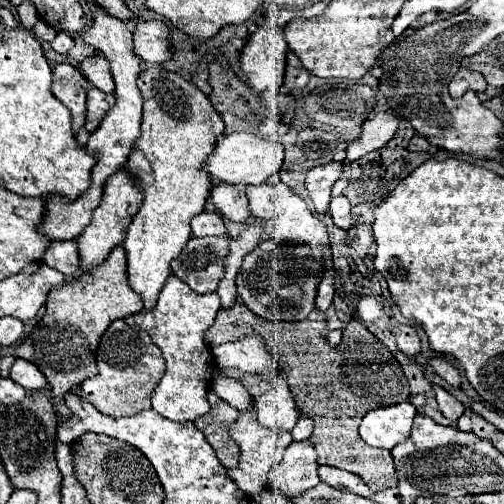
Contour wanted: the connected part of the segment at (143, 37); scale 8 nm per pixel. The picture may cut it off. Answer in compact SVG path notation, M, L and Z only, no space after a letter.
M142 21L134 29L134 51L142 61L164 63L172 59L170 29L162 21Z

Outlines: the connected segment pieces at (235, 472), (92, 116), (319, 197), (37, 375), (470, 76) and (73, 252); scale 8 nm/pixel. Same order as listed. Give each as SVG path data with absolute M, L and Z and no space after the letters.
M248 411L248 413L240 413L238 421L230 427L230 437L240 445L240 461L236 469L228 469L228 475L236 481L236 485L248 493L250 497L256 497L260 491L264 491L266 487L270 487L270 461L268 459L280 459L286 451L286 447L292 443L292 437L288 431L280 431L280 429L266 429L256 421L256 411Z
M90 89L88 91L88 113L86 113L86 129L92 133L100 121L106 117L106 113L114 107L114 95L112 93L104 93L100 89Z
M328 163L328 165L320 165L320 167L314 167L308 171L306 189L314 203L316 213L328 211L332 185L340 179L342 173L344 173L344 163Z
M16 359L16 363L10 369L10 379L14 379L18 385L22 385L28 391L40 391L48 383L44 373L26 359Z
M460 67L449 84L448 91L452 97L460 97L468 89L472 91L484 91L486 89L486 79L478 75L478 71L470 71L468 67Z
M52 241L44 255L44 263L68 277L78 277L78 245L76 241Z

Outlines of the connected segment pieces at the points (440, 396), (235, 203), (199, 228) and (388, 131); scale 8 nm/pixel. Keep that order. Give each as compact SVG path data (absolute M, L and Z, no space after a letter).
M434 387L436 391L436 401L438 401L438 411L450 419L450 421L456 421L462 413L464 413L464 405L460 401L456 401L448 391L444 391L442 387Z
M216 185L210 191L210 199L216 211L234 223L246 223L250 217L248 197L242 185Z
M202 211L200 215L196 215L192 221L192 233L196 237L206 237L206 235L222 235L226 233L226 227L222 223L222 217L214 211Z
M390 111L378 113L378 115L374 115L374 119L364 121L360 137L348 141L346 161L352 163L354 159L364 157L366 153L370 153L374 149L384 147L392 139L396 129L398 129L398 117L394 113L390 113Z

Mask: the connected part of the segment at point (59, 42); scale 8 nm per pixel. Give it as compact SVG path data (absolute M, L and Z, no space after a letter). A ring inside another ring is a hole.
M58 33L56 39L52 41L52 49L56 53L62 53L62 55L66 55L72 47L74 47L74 39L68 33Z

